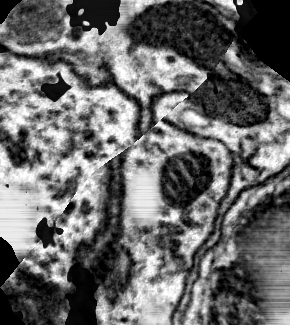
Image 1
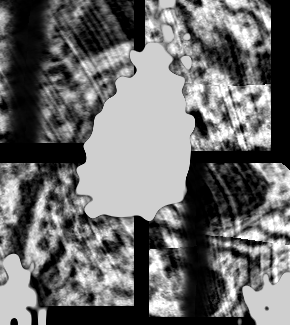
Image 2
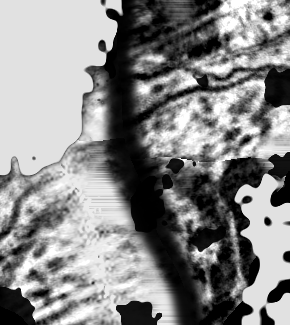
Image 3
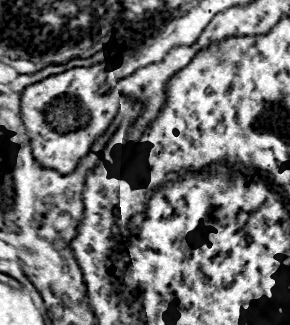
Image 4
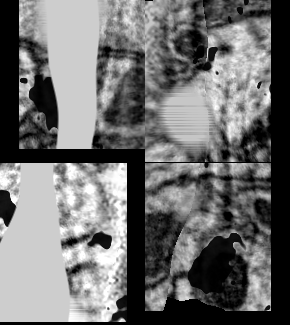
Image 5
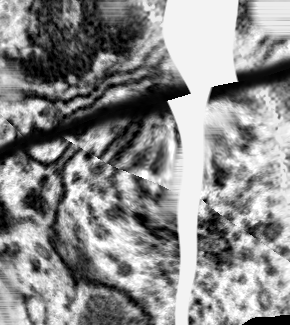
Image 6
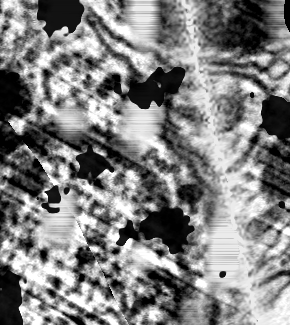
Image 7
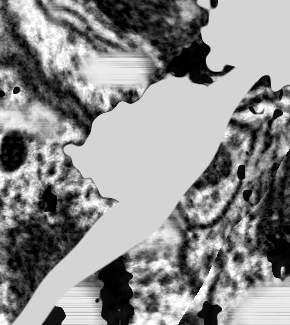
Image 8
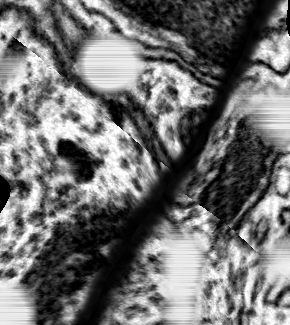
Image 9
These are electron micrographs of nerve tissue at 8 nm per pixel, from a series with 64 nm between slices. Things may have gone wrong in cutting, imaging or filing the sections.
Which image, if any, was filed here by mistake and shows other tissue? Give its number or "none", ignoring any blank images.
5

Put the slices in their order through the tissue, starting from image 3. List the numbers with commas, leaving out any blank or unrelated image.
3, 7, 4, 2, 9, 8, 6, 1

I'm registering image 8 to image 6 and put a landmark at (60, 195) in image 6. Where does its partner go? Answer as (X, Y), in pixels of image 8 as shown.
(169, 265)

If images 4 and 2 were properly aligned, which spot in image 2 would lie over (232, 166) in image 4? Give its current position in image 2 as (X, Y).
(217, 140)

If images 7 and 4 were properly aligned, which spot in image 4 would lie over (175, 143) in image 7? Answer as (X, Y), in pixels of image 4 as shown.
(108, 121)

